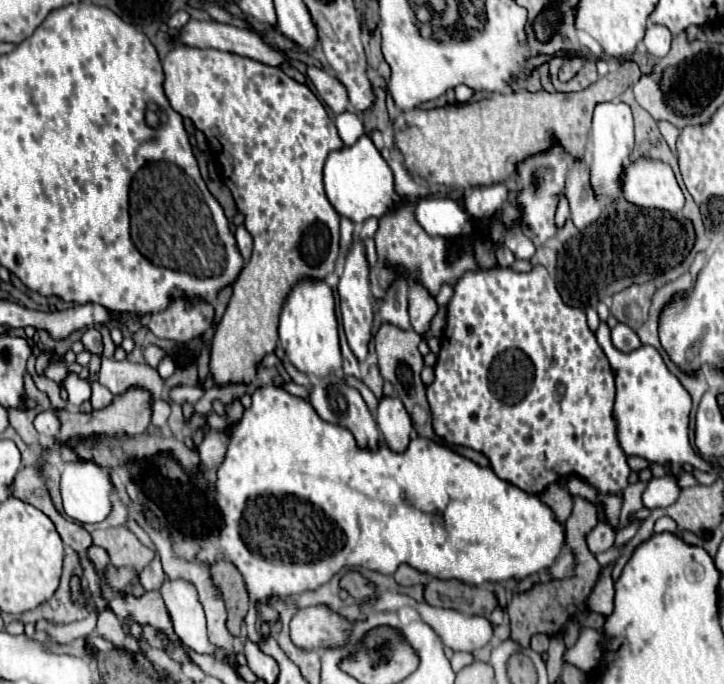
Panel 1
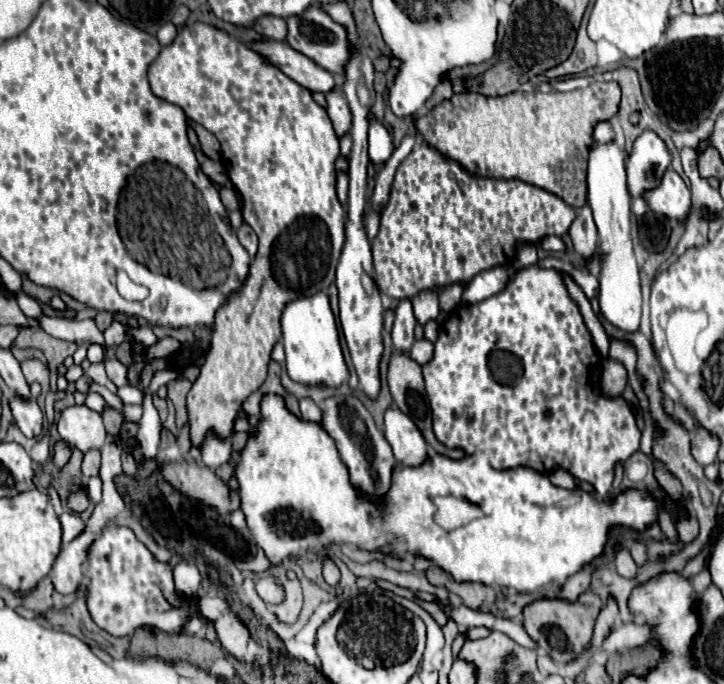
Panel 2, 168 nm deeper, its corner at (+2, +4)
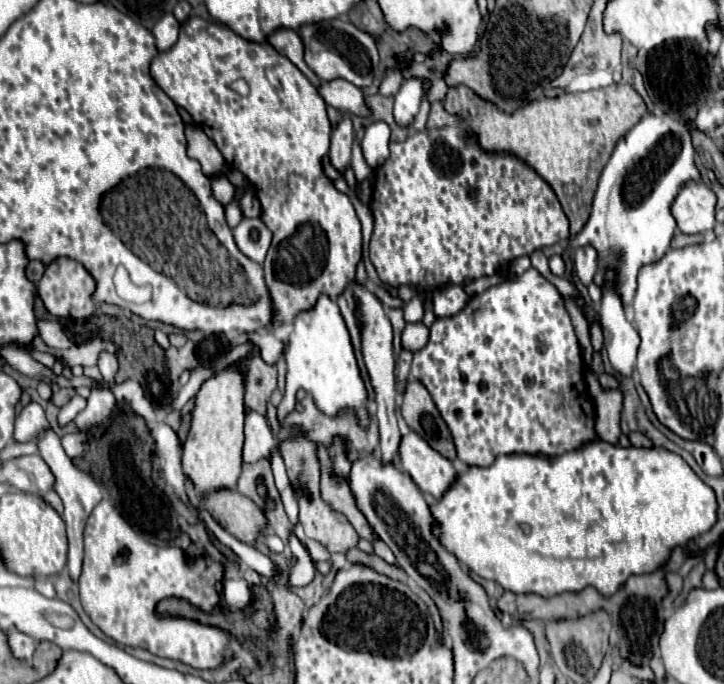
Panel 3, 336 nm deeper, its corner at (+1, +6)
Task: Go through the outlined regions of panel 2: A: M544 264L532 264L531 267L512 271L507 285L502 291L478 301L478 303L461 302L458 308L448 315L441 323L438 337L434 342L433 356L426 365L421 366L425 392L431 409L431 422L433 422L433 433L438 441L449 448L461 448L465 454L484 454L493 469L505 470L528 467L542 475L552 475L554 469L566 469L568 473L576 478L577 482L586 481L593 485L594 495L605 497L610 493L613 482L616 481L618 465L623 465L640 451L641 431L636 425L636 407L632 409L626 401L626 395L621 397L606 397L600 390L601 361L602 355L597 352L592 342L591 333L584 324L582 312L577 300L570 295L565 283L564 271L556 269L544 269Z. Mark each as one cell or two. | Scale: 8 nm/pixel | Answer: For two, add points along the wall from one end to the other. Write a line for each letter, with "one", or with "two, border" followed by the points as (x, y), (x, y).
A: one

